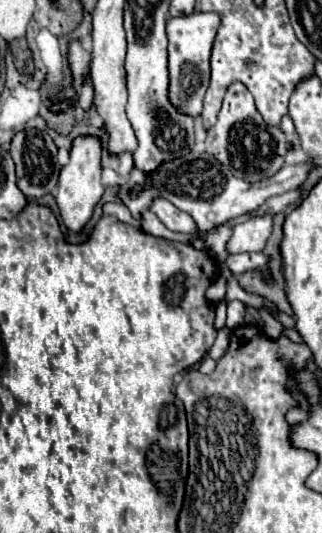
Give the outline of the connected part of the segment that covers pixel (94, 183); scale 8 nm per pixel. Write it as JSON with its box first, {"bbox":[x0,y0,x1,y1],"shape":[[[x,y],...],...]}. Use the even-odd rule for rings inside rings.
{"bbox":[56,137,105,233],"shape":[[[78,137],[78,139],[74,139],[72,151],[70,151],[70,163],[66,167],[62,167],[62,171],[60,171],[56,205],[60,209],[60,217],[70,233],[80,233],[86,227],[98,201],[104,195],[105,187],[100,181],[100,171],[102,171],[100,153],[102,153],[102,145],[100,145],[98,137]]]}

